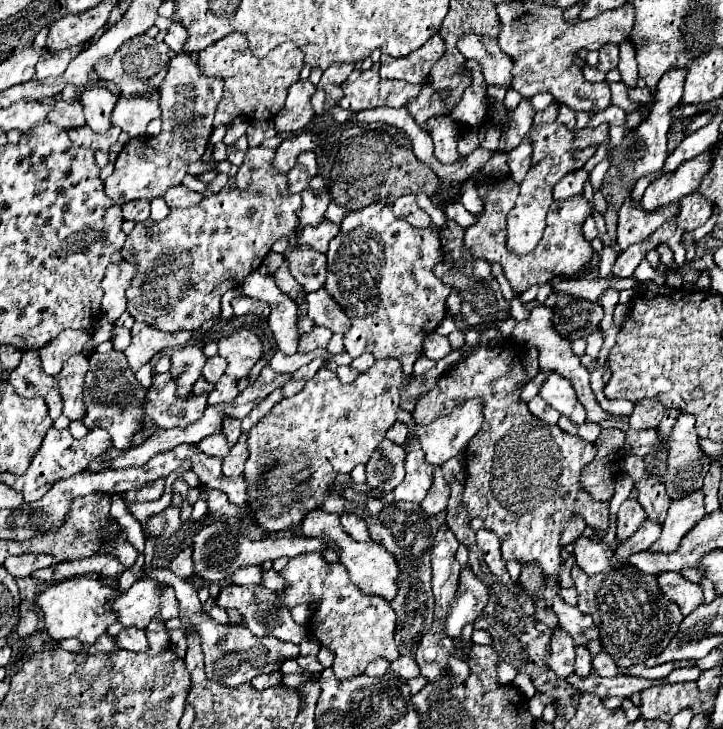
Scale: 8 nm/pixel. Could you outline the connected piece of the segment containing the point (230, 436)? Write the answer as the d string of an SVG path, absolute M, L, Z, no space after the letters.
M227 417L227 419L223 421L223 433L225 433L229 445L235 445L237 439L239 439L239 435L241 435L241 421Z

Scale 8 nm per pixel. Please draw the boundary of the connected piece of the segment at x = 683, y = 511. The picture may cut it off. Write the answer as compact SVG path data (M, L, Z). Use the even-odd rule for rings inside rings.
M695 491L681 501L673 501L669 507L669 513L665 517L661 537L653 543L653 547L649 551L655 551L655 553L677 551L683 535L687 535L697 525L697 521L703 519L703 515L705 515L705 511L703 511L703 493L701 491Z

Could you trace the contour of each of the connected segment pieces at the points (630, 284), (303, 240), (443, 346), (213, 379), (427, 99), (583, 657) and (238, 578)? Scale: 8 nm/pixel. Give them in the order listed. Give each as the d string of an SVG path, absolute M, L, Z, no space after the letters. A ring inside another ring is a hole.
M593 277L593 279L569 279L569 281L559 281L555 285L555 291L559 293L569 293L569 295L575 295L575 297L583 297L587 301L597 301L601 297L601 293L605 293L607 289L615 289L619 292L632 289L634 287L635 280L632 278L601 278Z
M323 219L317 227L303 227L299 237L297 237L297 243L299 245L309 245L315 251L327 253L327 245L337 233L339 233L339 225L331 223L329 219Z
M433 333L433 335L427 335L425 341L423 341L423 355L427 355L429 359L443 359L451 353L451 347L449 347L449 341L447 337L439 335L439 333Z
M219 355L209 357L205 367L203 367L203 375L201 377L205 381L209 381L209 383L217 383L217 379L221 379L221 375L225 373L225 367L227 367L227 363L225 363L223 357L219 357Z
M429 79L427 83L423 83L419 95L415 99L409 99L409 103L407 103L405 109L409 111L409 115L415 119L415 123L423 131L429 131L427 129L427 121L431 117L449 115L453 107L451 107L451 101L449 101L449 93L433 89L431 79Z
M583 646L575 647L574 673L579 677L587 677L591 673L591 655L589 650Z
M243 567L237 569L231 575L231 581L235 585L251 585L251 583L261 583L263 581L263 569L261 567Z

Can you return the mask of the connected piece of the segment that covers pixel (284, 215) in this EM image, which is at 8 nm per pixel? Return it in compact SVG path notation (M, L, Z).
M249 147L239 171L229 177L219 193L207 193L197 205L171 209L163 221L141 221L127 235L121 257L135 263L137 273L127 287L127 313L135 321L149 323L163 331L197 331L205 321L219 317L219 299L225 291L239 287L243 279L261 267L271 245L281 237L291 237L297 231L301 195L287 191L287 175L273 167L275 149Z

